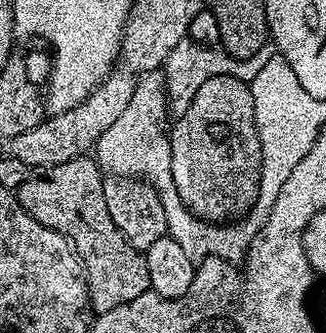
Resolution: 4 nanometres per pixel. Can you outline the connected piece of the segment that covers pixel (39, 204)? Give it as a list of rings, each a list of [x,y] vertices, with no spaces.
[[[82,157],[34,170],[16,190],[17,200],[39,225],[63,233],[72,243],[85,268],[90,308],[97,315],[119,309],[119,305],[127,305],[127,301],[135,301],[135,297],[143,297],[143,293],[151,290],[144,254],[119,233],[115,221],[111,221],[111,213],[107,213],[104,184],[102,168],[92,158]]]

